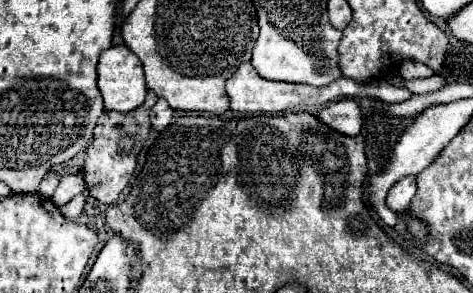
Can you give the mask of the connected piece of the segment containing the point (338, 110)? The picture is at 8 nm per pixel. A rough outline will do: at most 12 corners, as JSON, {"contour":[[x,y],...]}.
{"contour":[[354,100],[332,102],[318,118],[346,136],[358,136],[362,114]]}

